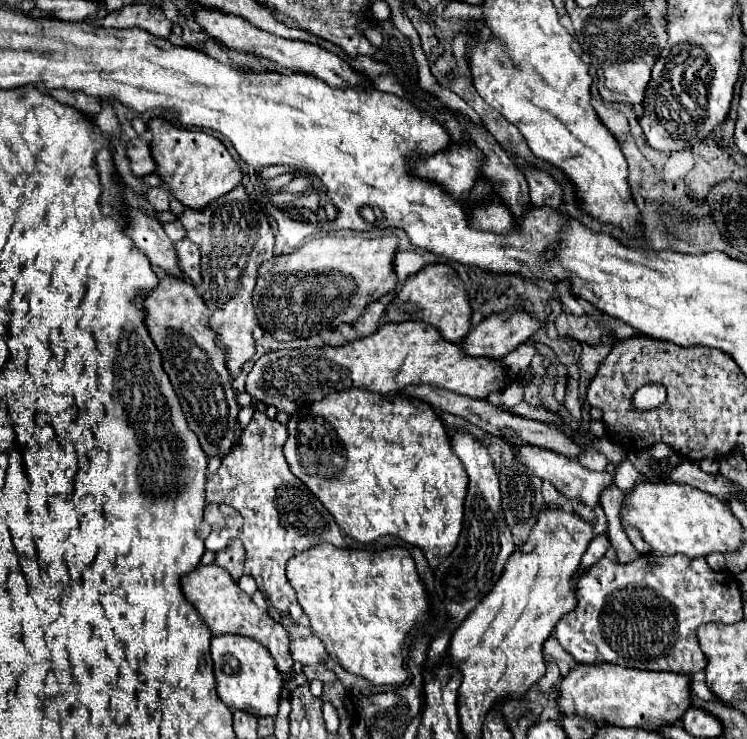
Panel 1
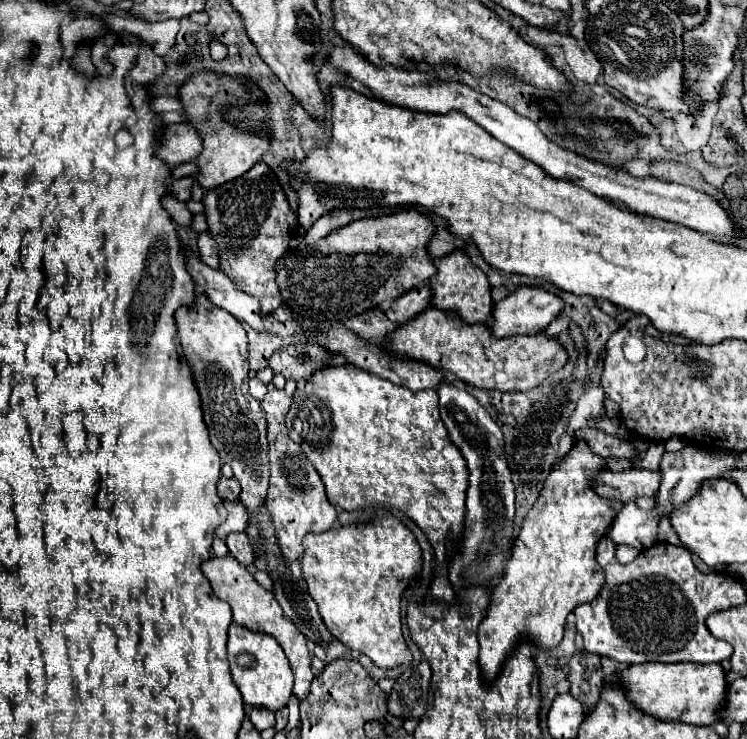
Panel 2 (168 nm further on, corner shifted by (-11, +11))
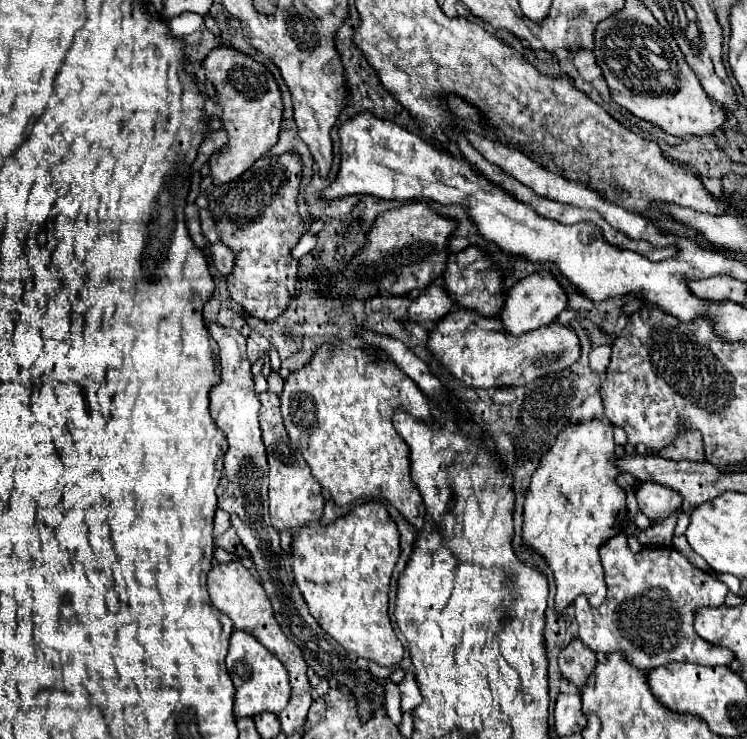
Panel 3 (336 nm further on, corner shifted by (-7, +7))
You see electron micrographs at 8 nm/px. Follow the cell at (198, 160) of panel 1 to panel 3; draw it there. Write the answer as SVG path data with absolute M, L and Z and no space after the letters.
M221 44L209 52L203 60L207 78L215 88L215 98L223 106L223 128L229 134L229 142L217 154L211 156L211 178L213 184L225 184L241 176L247 168L251 168L267 150L277 144L283 100L277 80L267 70L265 64L253 60L251 56L235 50L229 44Z

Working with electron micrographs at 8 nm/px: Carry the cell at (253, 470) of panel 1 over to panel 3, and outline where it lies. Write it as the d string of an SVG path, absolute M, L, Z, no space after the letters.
M273 392L259 394L261 410L259 422L263 432L263 444L267 448L267 462L269 462L269 514L271 522L277 530L285 528L299 528L303 524L319 522L323 516L323 492L321 484L311 476L307 462L303 456L291 446L289 436L285 432L281 410L279 410L279 396Z

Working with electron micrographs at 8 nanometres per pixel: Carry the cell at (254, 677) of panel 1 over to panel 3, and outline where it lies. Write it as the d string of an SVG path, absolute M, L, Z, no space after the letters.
M235 630L231 636L231 646L227 654L227 670L235 686L235 706L233 714L237 718L257 716L261 712L279 714L289 702L289 676L285 666L271 654L259 640L243 630Z

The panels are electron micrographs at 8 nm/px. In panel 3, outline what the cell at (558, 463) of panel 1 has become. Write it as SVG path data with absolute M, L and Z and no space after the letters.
M643 482L637 488L637 502L641 506L641 512L651 522L665 520L665 516L675 514L683 506L683 498L679 496L679 492L655 482Z

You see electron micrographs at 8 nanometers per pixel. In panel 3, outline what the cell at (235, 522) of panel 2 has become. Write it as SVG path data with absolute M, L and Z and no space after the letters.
M219 508L217 514L215 514L215 528L213 528L213 534L215 534L215 536L221 536L229 526L231 526L231 524L229 524L227 512L223 512L223 510Z

